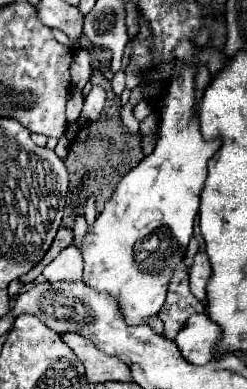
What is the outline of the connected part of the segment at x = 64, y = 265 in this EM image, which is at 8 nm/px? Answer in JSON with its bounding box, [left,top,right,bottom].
[43,245,83,283]

